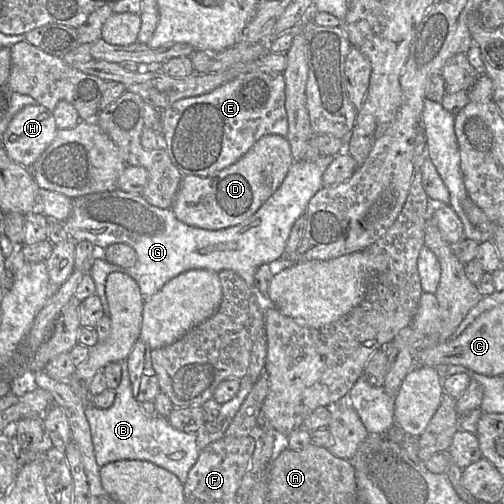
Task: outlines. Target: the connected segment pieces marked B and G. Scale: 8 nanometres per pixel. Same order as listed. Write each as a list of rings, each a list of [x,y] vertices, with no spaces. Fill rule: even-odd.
[[[127,361],[121,363],[122,378],[115,390],[115,400],[108,409],[99,409],[86,398],[85,414],[88,419],[96,461],[99,467],[120,460],[149,461],[173,473],[185,484],[190,469],[197,462],[200,450],[196,433],[186,433],[175,429],[167,419],[145,414],[139,402],[133,397]]]
[[[329,155],[329,156],[321,156],[317,159],[301,160],[301,161],[293,162],[286,177],[284,178],[282,184],[280,185],[280,187],[275,191],[275,193],[267,201],[265,201],[262,204],[262,206],[251,217],[249,217],[248,219],[246,219],[245,221],[243,221],[242,223],[240,223],[236,226],[228,227],[225,229],[207,230],[207,229],[189,226],[189,225],[184,224],[183,222],[179,221],[176,218],[176,216],[173,213],[171,208],[161,209],[159,207],[155,207],[155,206],[149,204],[141,195],[128,193],[128,192],[122,191],[120,189],[116,189],[113,191],[105,191],[105,192],[100,192],[100,193],[88,194],[88,195],[84,195],[84,196],[81,196],[81,197],[78,197],[75,199],[71,199],[72,200],[71,214],[67,220],[65,220],[64,222],[61,222],[61,223],[62,223],[64,230],[68,233],[71,240],[73,240],[74,242],[88,241],[91,244],[93,244],[98,251],[100,251],[100,254],[97,251],[97,256],[93,261],[89,274],[91,275],[91,277],[93,278],[93,280],[95,282],[96,295],[100,298],[100,301],[101,301],[101,304],[103,307],[103,311],[109,317],[110,317],[110,311],[109,311],[109,307],[108,307],[108,300],[106,297],[105,286],[106,286],[106,279],[107,279],[108,275],[112,272],[122,272],[122,273],[125,273],[125,274],[129,275],[130,277],[132,277],[138,284],[138,286],[140,288],[140,292],[141,292],[145,302],[146,302],[146,300],[151,298],[154,294],[156,294],[171,279],[175,278],[176,276],[180,275],[183,272],[186,272],[188,270],[193,270],[193,269],[205,269],[205,270],[210,270],[210,271],[213,271],[216,273],[220,273],[223,270],[232,270],[235,273],[237,273],[249,286],[253,286],[254,275],[259,266],[261,266],[263,264],[277,264],[278,262],[280,262],[281,259],[283,259],[284,251],[285,251],[285,247],[286,247],[286,244],[287,244],[287,241],[288,241],[288,238],[290,235],[290,231],[291,231],[294,223],[296,222],[296,220],[301,215],[306,213],[307,206],[308,206],[308,203],[311,200],[311,198],[323,187],[323,185],[322,185],[323,174],[324,174],[325,170],[327,169],[327,167],[331,164],[333,159],[334,159],[334,156]],[[115,243],[128,244],[135,250],[135,252],[137,254],[137,262],[133,267],[122,268],[120,266],[110,263],[109,261],[107,261],[105,259],[104,256],[102,256],[101,251],[104,251],[109,245],[115,244]]]

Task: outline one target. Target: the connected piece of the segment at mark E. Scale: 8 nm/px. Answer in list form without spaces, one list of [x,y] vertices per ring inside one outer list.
[[[254,71],[240,75],[210,93],[176,101],[161,116],[161,147],[183,176],[214,176],[237,162],[261,137],[269,134],[283,137],[288,134],[283,73]]]

